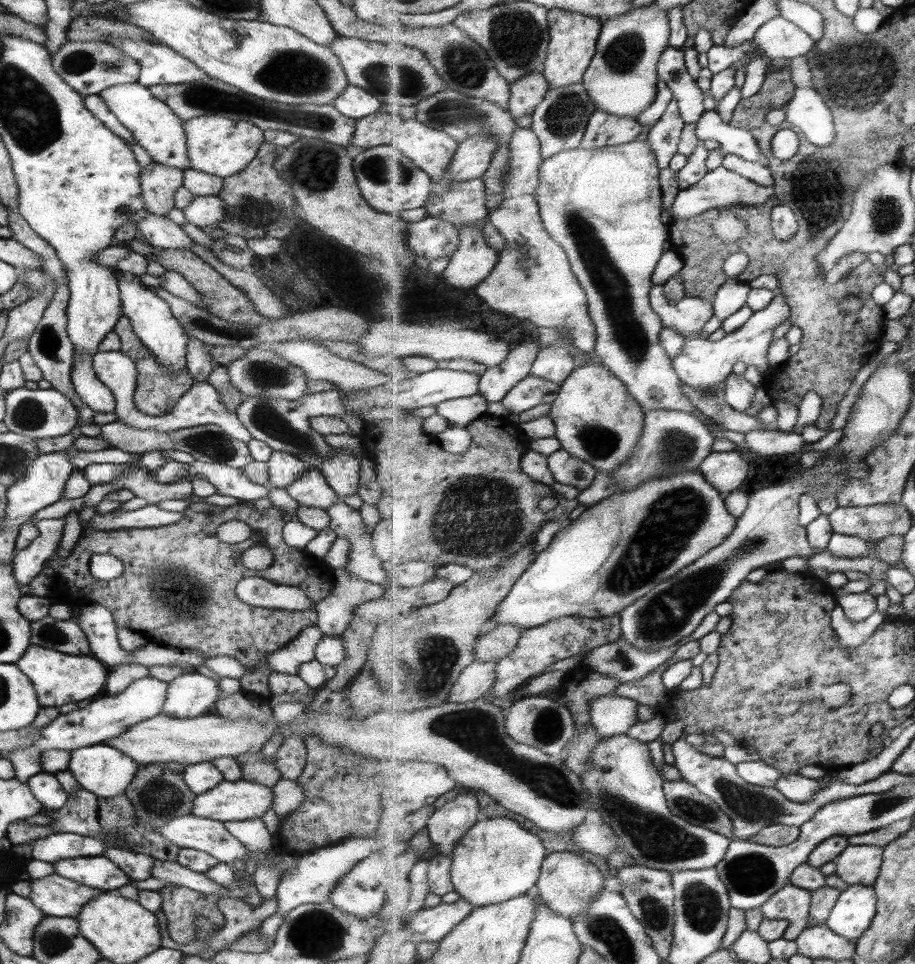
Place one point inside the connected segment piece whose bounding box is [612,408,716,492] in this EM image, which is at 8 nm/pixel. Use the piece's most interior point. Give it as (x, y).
(673, 441)

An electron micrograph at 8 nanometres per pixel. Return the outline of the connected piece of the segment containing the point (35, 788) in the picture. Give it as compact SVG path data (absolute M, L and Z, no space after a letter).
M51 773L33 774L27 779L29 787L35 800L45 810L57 810L67 800L68 795L61 789L59 782Z

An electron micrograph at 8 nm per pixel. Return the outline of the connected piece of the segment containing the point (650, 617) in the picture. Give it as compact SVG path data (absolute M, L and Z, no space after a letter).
M799 478L757 490L743 516L738 518L738 526L731 537L620 613L622 639L639 650L669 648L693 635L719 604L734 595L751 572L774 562L793 562L797 556L815 555L817 550L808 540L806 527L799 524L800 498L808 492L810 488Z

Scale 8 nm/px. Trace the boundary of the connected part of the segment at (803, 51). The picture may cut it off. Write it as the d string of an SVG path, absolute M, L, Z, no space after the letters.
M781 15L761 25L753 42L756 46L755 53L747 55L743 61L733 65L731 70L746 67L755 56L765 56L767 59L805 57L816 45L816 40L813 40L807 32Z

